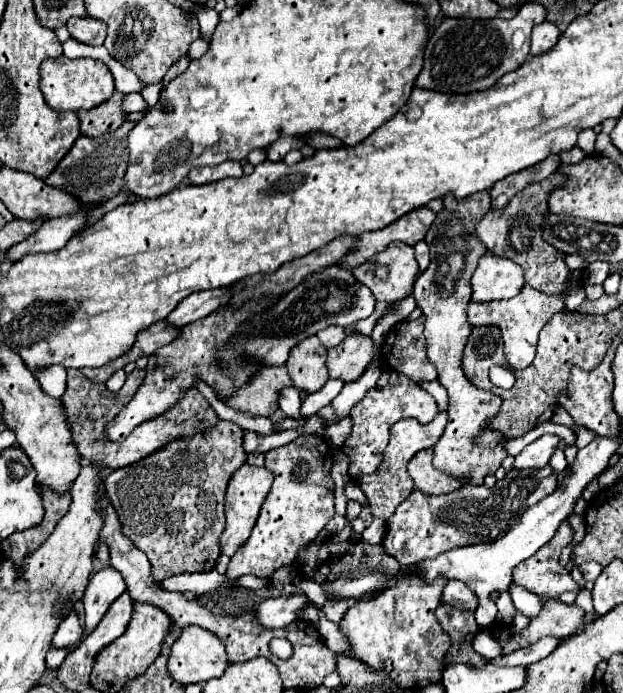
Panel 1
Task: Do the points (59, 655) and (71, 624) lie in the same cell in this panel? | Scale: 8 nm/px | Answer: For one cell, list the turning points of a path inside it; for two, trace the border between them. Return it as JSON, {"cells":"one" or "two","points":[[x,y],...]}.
{"cells":"two","points":[[53,646],[57,648],[70,647],[70,645],[73,645],[74,643],[77,643],[80,640]]}

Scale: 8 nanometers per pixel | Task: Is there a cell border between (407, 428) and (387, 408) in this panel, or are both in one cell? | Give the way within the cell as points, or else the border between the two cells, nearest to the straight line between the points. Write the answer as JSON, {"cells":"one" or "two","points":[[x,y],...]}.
{"cells":"two","points":[[383,460],[384,451],[389,443],[390,429],[398,421],[405,418],[414,418],[420,421],[420,423],[426,424],[433,421],[439,412]]}

